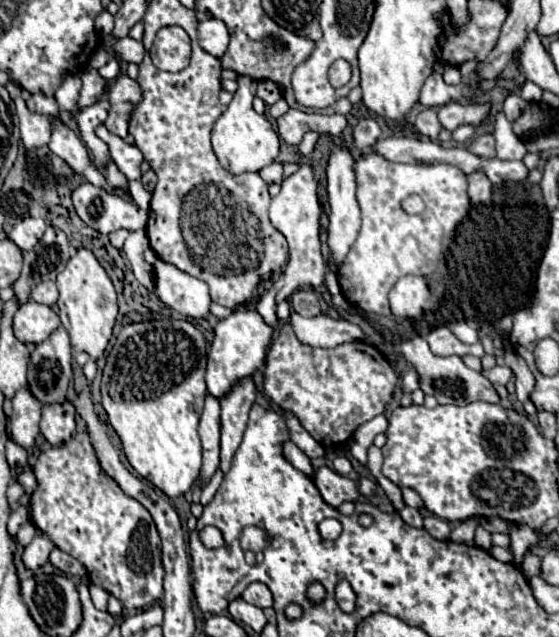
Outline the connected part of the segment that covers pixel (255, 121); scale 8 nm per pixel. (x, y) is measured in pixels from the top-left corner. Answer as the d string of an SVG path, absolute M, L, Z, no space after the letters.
M239 76L239 88L229 104L229 108L223 112L223 116L215 122L211 142L213 150L225 170L231 174L243 174L243 172L259 172L263 166L271 164L279 154L279 136L269 124L269 120L261 114L257 114L251 106L257 90L257 80L249 76Z

